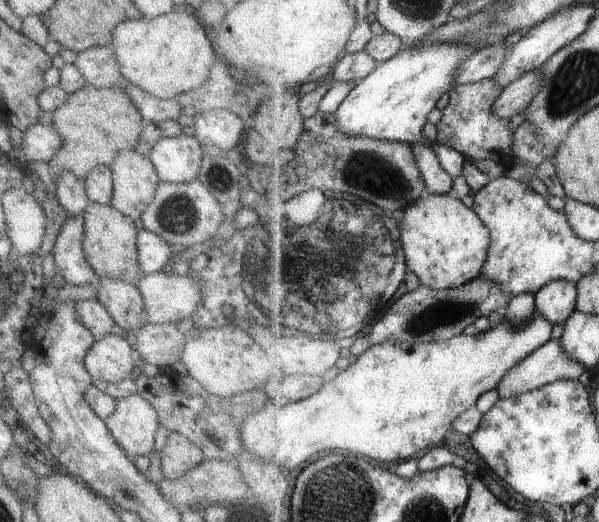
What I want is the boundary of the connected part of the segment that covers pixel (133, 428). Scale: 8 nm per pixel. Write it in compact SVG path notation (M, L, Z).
M139 394L115 399L113 412L103 423L129 459L150 455L158 421L155 410Z

